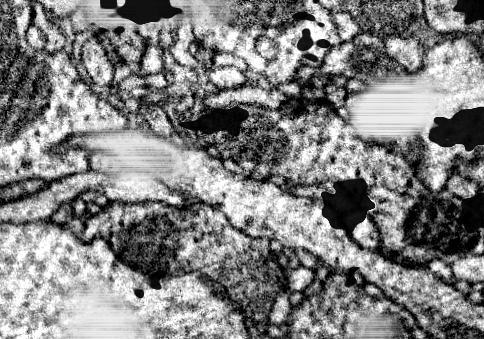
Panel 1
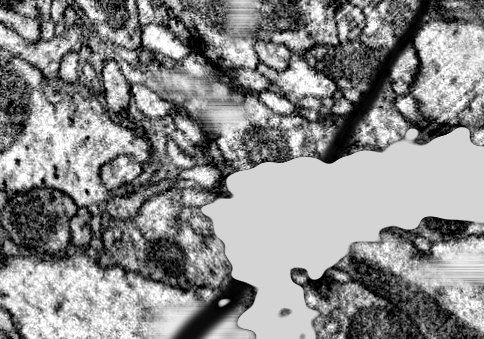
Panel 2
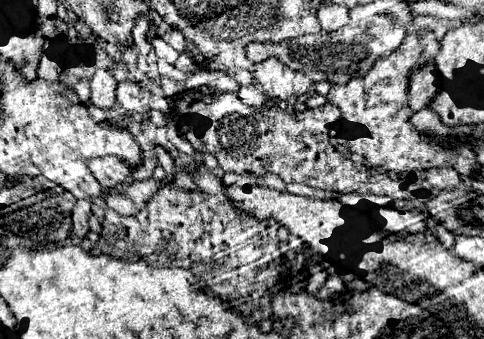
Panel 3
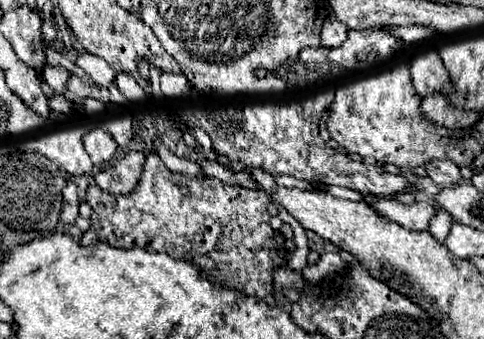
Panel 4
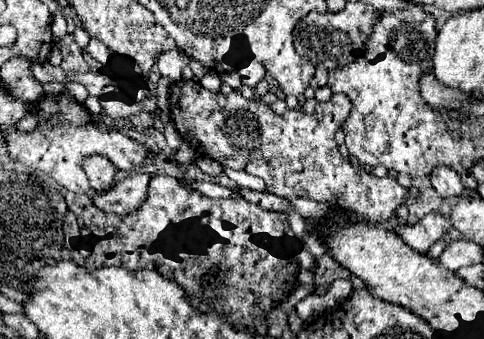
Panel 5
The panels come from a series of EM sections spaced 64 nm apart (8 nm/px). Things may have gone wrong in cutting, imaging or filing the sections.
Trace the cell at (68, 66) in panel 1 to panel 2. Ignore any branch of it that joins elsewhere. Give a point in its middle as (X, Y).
(23, 131)

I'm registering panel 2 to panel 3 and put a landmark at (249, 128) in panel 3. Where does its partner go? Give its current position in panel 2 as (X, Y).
(274, 137)

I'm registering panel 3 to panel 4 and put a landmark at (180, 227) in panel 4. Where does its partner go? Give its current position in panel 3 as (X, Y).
(183, 243)

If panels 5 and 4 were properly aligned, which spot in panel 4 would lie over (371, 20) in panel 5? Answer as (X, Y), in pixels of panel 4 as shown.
(372, 52)

